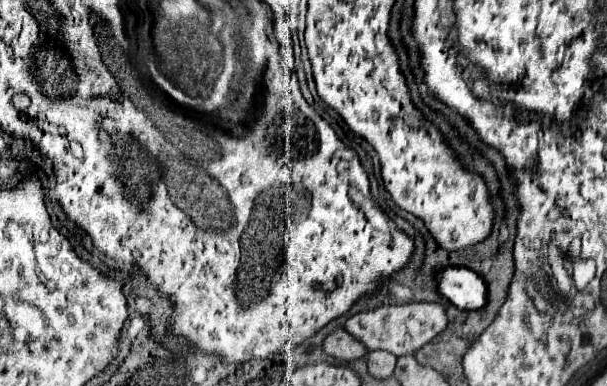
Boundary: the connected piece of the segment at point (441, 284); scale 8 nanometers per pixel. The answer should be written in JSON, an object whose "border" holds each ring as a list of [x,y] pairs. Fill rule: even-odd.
{"border":[[[441,267],[435,271],[435,281],[437,291],[459,309],[481,309],[487,301],[487,287],[483,279],[467,267]]]}

